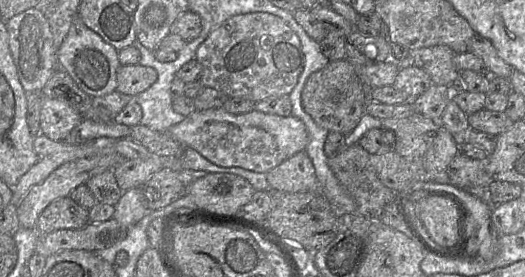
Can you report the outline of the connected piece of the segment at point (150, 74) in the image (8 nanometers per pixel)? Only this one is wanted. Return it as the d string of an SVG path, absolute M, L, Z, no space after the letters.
M120 65L117 71L116 91L135 97L157 80L157 72L151 67Z

